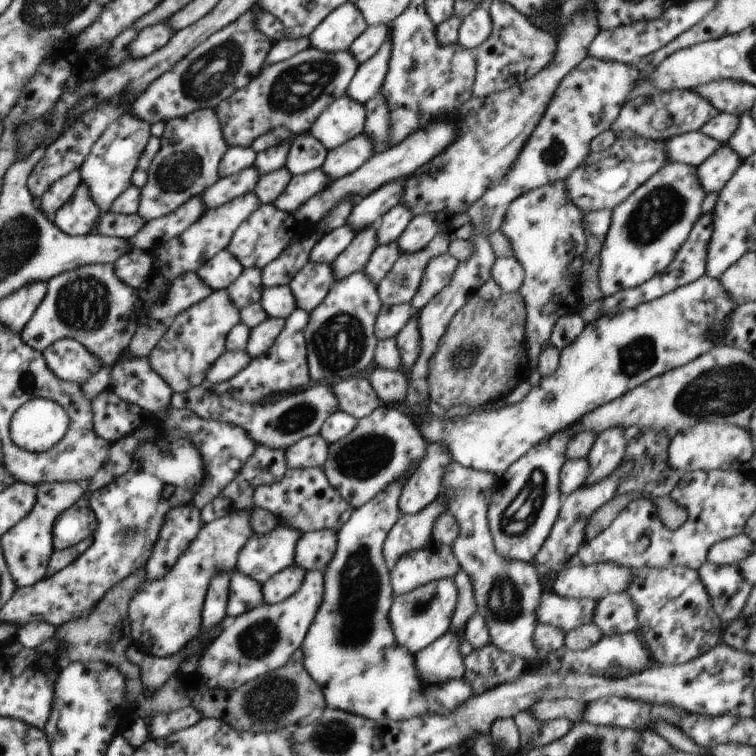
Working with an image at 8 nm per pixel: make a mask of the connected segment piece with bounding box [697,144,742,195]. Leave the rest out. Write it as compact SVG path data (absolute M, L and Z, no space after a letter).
M721 144L710 158L697 166L697 175L704 192L718 194L734 176L741 165L741 158L727 144Z

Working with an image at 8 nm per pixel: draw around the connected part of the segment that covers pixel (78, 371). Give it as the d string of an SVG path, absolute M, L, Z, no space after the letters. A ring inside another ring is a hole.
M58 339L42 353L48 368L59 379L77 384L79 387L98 371L103 370L102 359L76 339Z

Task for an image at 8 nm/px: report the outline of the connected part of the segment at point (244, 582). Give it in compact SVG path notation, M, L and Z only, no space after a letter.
M234 570L229 580L227 617L233 618L260 606L264 600L263 585L254 577Z

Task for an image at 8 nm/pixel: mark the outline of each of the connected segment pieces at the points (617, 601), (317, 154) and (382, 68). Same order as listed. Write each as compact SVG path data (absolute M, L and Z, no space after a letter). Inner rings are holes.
M628 593L606 595L597 602L592 622L604 636L634 633L639 624L636 610L636 605Z
M309 132L295 136L285 166L294 175L320 169L329 150Z
M391 24L389 26L389 38L365 63L360 63L356 69L346 95L356 102L364 104L370 100L383 87L385 76L388 70L391 55Z

